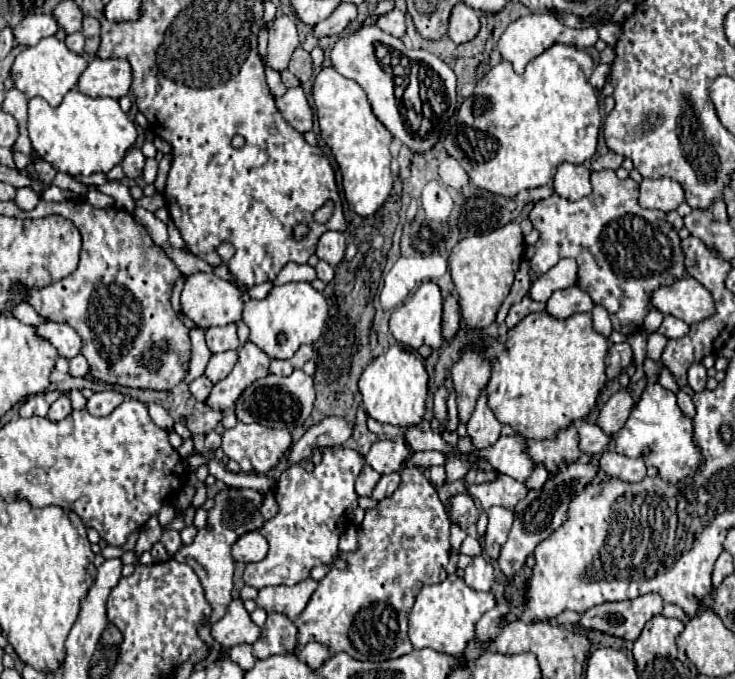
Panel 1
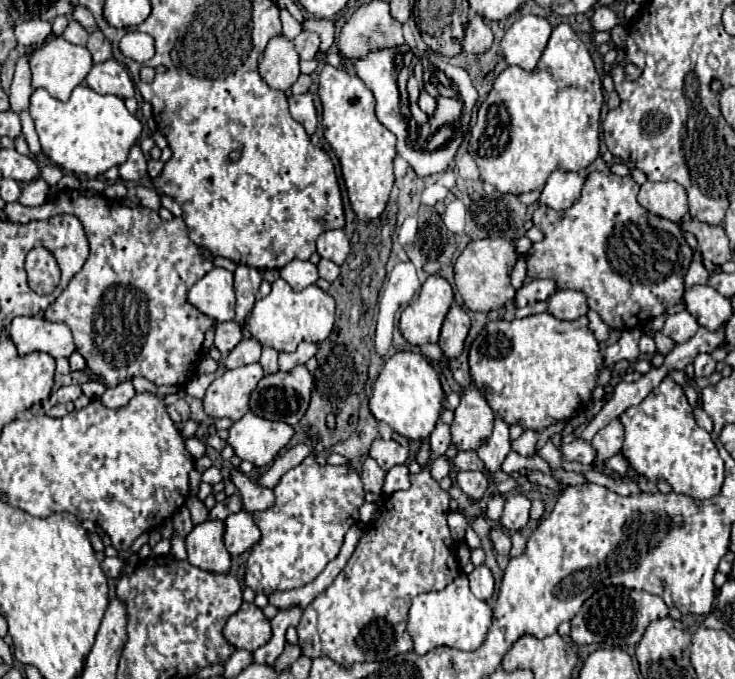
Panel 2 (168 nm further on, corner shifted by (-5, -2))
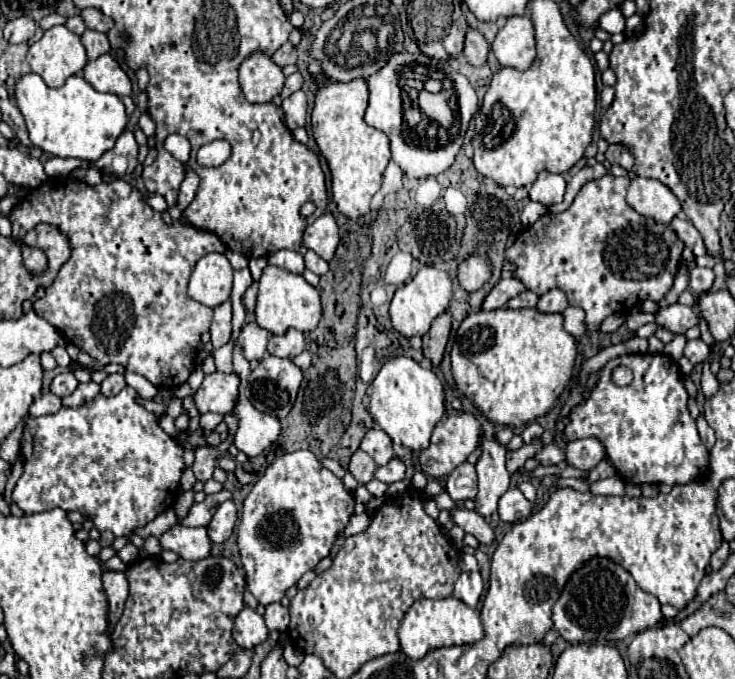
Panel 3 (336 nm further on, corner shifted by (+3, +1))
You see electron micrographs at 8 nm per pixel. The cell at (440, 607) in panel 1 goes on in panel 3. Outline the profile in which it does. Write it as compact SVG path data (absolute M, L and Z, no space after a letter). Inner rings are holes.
M448 596L448 598L438 598L438 600L428 600L428 598L418 598L406 616L400 622L398 628L398 638L400 638L400 650L408 658L422 658L428 650L442 648L442 646L462 646L462 644L474 644L482 640L484 628L480 622L480 616L474 608L464 604L462 600Z

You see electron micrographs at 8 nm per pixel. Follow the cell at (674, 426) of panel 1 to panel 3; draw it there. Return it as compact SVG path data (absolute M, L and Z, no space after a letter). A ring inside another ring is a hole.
M628 354L610 360L600 370L600 380L592 390L590 398L570 412L570 424L566 426L564 434L568 440L578 440L586 436L596 436L606 446L606 458L612 462L616 472L622 476L624 482L630 484L690 484L708 472L710 466L710 452L704 446L702 438L698 436L696 424L686 408L688 394L682 384L682 374L676 362L666 354ZM618 366L626 366L632 370L634 380L628 386L616 386L612 382L612 370Z

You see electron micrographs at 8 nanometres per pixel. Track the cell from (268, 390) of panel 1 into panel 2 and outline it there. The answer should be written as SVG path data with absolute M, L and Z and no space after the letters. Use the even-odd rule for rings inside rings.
M298 365L286 373L278 371L260 379L258 387L252 391L252 397L250 397L250 409L264 419L274 419L274 421L284 421L288 425L296 425L308 409L310 389L312 389L312 375L308 373L304 365Z

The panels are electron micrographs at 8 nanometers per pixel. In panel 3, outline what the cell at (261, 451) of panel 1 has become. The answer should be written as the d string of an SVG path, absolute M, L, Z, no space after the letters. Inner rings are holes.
M240 398L234 408L234 416L238 420L238 428L234 432L234 446L248 458L260 456L280 436L280 420L270 414L258 412L248 402L248 398Z

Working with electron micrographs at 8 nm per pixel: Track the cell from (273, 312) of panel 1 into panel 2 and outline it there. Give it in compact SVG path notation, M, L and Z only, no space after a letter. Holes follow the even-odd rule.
M284 279L272 283L268 297L256 301L250 317L248 331L262 345L274 347L276 351L296 351L300 341L320 343L324 341L334 327L334 299L322 291L318 285L308 285L302 291L294 291Z

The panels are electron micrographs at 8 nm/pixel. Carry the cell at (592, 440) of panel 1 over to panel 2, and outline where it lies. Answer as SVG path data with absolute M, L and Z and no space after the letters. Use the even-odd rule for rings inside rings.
M574 439L572 443L562 443L560 453L562 453L564 461L578 461L584 465L590 465L596 459L596 451L592 449L592 445L588 441L580 441L580 439Z

